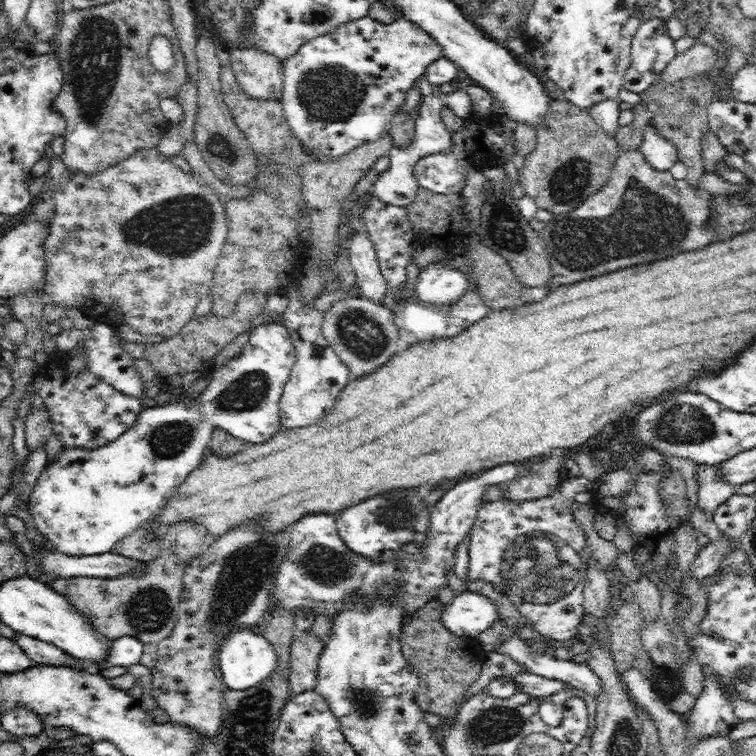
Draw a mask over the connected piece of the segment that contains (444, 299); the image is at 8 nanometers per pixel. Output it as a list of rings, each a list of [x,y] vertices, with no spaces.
[[[446,257],[442,261],[429,263],[425,268],[421,268],[420,276],[414,289],[414,295],[416,295],[418,301],[434,303],[436,305],[454,303],[467,291],[468,288],[470,288],[468,276],[460,272],[458,268],[449,268],[449,266],[444,263],[445,260]]]

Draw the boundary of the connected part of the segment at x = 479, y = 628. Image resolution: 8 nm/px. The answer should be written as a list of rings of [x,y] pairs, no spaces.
[[[465,590],[452,599],[452,602],[445,606],[444,615],[442,616],[442,623],[448,632],[456,634],[457,636],[467,636],[472,641],[482,633],[484,630],[492,627],[494,622],[497,622],[498,609],[488,597],[477,593]]]

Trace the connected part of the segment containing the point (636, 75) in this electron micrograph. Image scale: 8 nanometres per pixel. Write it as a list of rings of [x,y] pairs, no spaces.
[[[652,18],[640,25],[631,42],[631,63],[623,76],[623,88],[642,92],[659,80],[661,72],[676,56],[667,21]]]

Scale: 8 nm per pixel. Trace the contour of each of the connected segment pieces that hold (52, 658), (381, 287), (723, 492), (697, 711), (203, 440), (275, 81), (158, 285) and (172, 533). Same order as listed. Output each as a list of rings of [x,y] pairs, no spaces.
[[[18,633],[12,638],[22,648],[22,651],[36,664],[47,666],[66,666],[71,667],[74,658],[58,649],[54,644],[46,643],[36,638],[25,636]]]
[[[354,232],[348,240],[349,259],[356,271],[356,284],[361,294],[382,304],[388,292],[387,281],[381,274],[377,252],[366,232]]]
[[[697,464],[695,470],[699,482],[697,504],[710,514],[736,492],[736,487],[728,484],[721,476],[719,466],[720,464]]]
[[[713,672],[704,676],[704,689],[697,696],[686,722],[687,736],[697,740],[714,734],[729,734],[735,726],[735,712],[726,691],[722,691],[720,677]]]
[[[259,320],[252,326],[252,330],[248,333],[249,338],[247,343],[243,346],[240,355],[231,358],[227,363],[220,367],[209,368],[211,371],[210,379],[203,392],[193,399],[178,400],[174,404],[157,405],[155,407],[144,408],[138,416],[137,422],[131,426],[124,434],[121,434],[116,440],[105,444],[97,449],[84,449],[72,447],[64,449],[57,459],[49,462],[46,468],[42,470],[40,478],[37,483],[32,487],[32,492],[29,498],[29,513],[32,514],[36,528],[45,536],[45,540],[50,541],[55,548],[62,554],[69,554],[70,556],[88,556],[92,554],[104,554],[111,552],[112,548],[118,540],[130,536],[138,526],[143,526],[155,515],[158,515],[160,509],[164,506],[165,502],[176,492],[176,488],[184,482],[184,479],[200,464],[200,456],[204,454],[204,448],[208,446],[211,441],[212,431],[214,429],[226,430],[240,440],[252,442],[252,444],[260,444],[272,438],[272,434],[278,430],[280,426],[280,407],[279,400],[281,399],[283,388],[288,382],[292,367],[296,362],[295,348],[289,333],[289,330],[281,322],[265,322]]]
[[[254,47],[229,51],[229,66],[238,84],[250,97],[258,100],[280,100],[284,92],[283,64],[273,54]]]
[[[157,148],[138,150],[133,156],[126,158],[117,166],[107,167],[100,173],[84,174],[77,172],[72,175],[66,165],[58,158],[49,158],[50,168],[47,176],[47,188],[52,190],[51,203],[55,206],[54,218],[49,225],[49,233],[43,244],[46,261],[45,296],[51,304],[60,306],[73,306],[81,310],[91,320],[100,321],[111,327],[130,324],[133,329],[142,334],[160,334],[166,339],[180,334],[180,330],[190,322],[194,316],[194,310],[202,298],[209,295],[214,274],[216,272],[218,257],[222,252],[222,246],[226,242],[228,223],[221,196],[214,194],[212,186],[201,182],[194,173],[187,174],[176,166],[172,158],[160,154]]]
[[[192,522],[168,526],[157,540],[158,558],[142,561],[138,572],[120,574],[116,578],[67,578],[64,596],[70,601],[70,606],[80,611],[96,633],[104,638],[114,642],[122,636],[130,636],[144,644],[154,643],[157,646],[163,638],[170,637],[174,630],[188,560],[200,554],[200,544],[204,544],[204,536],[206,528]]]

